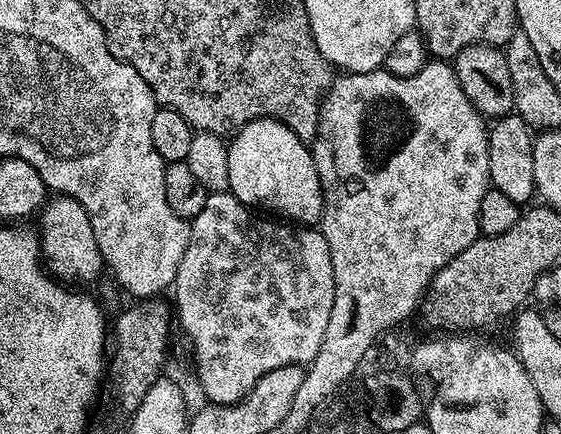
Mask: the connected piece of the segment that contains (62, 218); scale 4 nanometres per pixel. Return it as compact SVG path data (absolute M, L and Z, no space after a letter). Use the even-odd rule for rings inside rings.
M69 194L50 197L39 211L42 226L39 229L39 245L43 255L43 265L52 277L62 284L73 288L89 288L89 285L103 274L103 259L91 220L79 204Z

